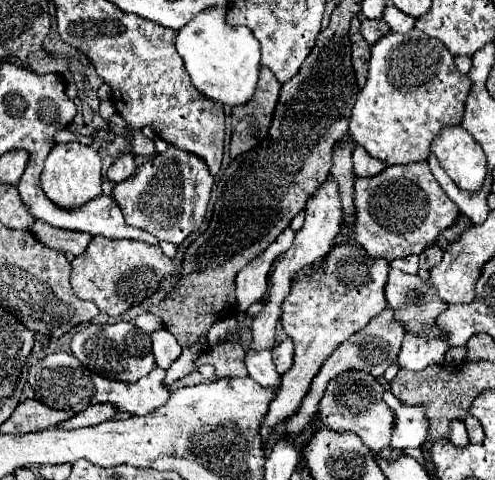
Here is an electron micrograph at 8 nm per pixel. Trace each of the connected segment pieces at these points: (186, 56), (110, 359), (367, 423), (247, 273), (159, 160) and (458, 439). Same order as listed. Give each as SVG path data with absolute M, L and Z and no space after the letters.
M208 7L206 11L194 15L176 37L178 55L184 59L186 71L196 89L200 89L208 99L220 101L222 105L234 107L246 103L258 81L260 67L260 43L248 27L232 27L226 23L228 7Z
M90 323L86 329L78 331L70 343L72 355L90 371L116 381L136 383L140 377L148 375L154 369L154 355L150 351L150 335L140 331L134 323L112 323L112 325L96 325Z
M346 371L334 377L328 383L322 405L320 405L322 425L330 427L332 431L356 433L358 437L362 437L362 443L366 443L366 447L370 447L370 451L378 457L382 449L390 447L390 435L394 429L394 413L390 411L390 407L386 407L382 399L384 391L386 389L382 383L378 383L378 379L362 371Z
M286 227L286 231L282 231L282 235L278 235L278 239L274 243L270 243L270 247L260 253L256 259L252 259L238 275L236 275L236 297L240 303L240 311L246 311L252 303L262 301L266 291L268 291L268 271L270 265L274 263L274 259L284 253L292 241L294 241L296 231L292 227Z
M170 145L164 153L150 157L140 169L134 171L132 177L118 183L112 197L120 205L128 225L144 229L160 241L178 245L200 227L206 215L212 185L214 177L210 175L204 159Z
M454 421L450 423L450 429L448 429L448 439L458 445L458 447L464 447L468 445L468 435L466 435L466 427L462 421Z

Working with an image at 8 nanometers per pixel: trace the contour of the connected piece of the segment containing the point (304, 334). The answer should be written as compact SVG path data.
M342 243L336 245L318 267L292 283L290 295L282 303L282 327L294 341L296 355L292 369L282 375L282 385L262 419L262 427L258 431L262 443L266 443L270 431L274 431L282 419L290 419L290 415L298 411L298 403L302 403L306 391L310 391L310 383L320 371L324 359L330 357L344 339L386 309L386 279L388 261L368 257L358 243Z

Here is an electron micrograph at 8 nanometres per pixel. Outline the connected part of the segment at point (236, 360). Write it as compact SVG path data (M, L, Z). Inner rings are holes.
M218 343L210 345L210 349L202 351L200 361L196 365L210 363L216 369L216 379L228 379L228 377L246 377L246 365L244 365L244 347L232 345L232 343Z

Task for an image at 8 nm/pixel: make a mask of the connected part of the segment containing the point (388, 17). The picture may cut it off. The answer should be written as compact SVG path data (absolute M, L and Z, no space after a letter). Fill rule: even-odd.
M388 5L388 7L384 9L382 19L384 19L384 21L388 23L388 27L390 27L392 31L396 31L396 33L406 33L406 31L410 31L410 29L414 27L414 21L416 21L414 17L402 13L402 11L396 9L394 5Z

